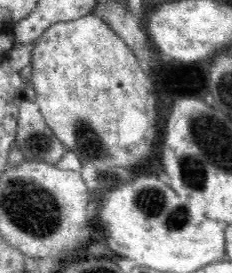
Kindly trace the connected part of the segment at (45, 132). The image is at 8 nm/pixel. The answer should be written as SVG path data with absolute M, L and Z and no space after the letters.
M31 62L19 73L24 84L24 100L19 107L16 146L26 161L45 161L56 164L68 149L55 136L36 103L36 92L31 82Z

